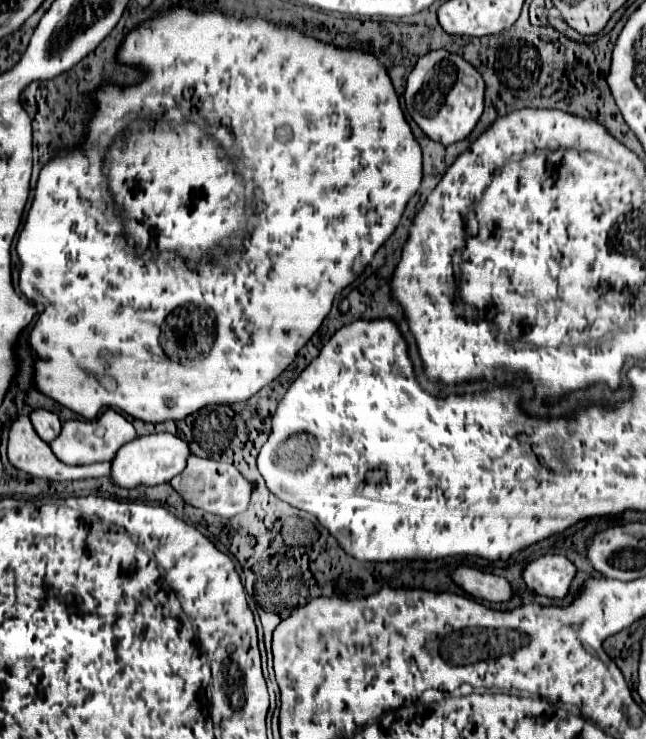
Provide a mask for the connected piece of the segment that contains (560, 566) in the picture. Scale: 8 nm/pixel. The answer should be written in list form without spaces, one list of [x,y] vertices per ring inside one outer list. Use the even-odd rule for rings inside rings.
[[[543,555],[529,563],[523,579],[531,591],[549,599],[565,599],[575,577],[575,565],[563,555]]]

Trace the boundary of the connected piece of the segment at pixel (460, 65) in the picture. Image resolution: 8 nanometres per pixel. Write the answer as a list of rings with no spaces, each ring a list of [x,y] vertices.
[[[443,49],[429,51],[417,61],[415,69],[407,77],[405,107],[427,137],[451,145],[463,141],[483,115],[483,89],[485,83],[471,63]]]

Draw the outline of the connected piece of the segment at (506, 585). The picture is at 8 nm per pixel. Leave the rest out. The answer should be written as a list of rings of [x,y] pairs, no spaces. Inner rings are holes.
[[[459,567],[453,573],[453,579],[473,597],[485,599],[489,603],[505,603],[513,597],[513,587],[507,579],[491,575],[491,573],[481,573],[471,567]]]

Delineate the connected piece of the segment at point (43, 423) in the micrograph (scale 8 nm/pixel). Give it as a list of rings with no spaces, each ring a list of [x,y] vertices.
[[[35,409],[35,411],[31,411],[29,417],[31,417],[31,423],[33,423],[37,435],[39,435],[43,441],[51,443],[51,441],[61,433],[61,419],[59,419],[53,411]]]

